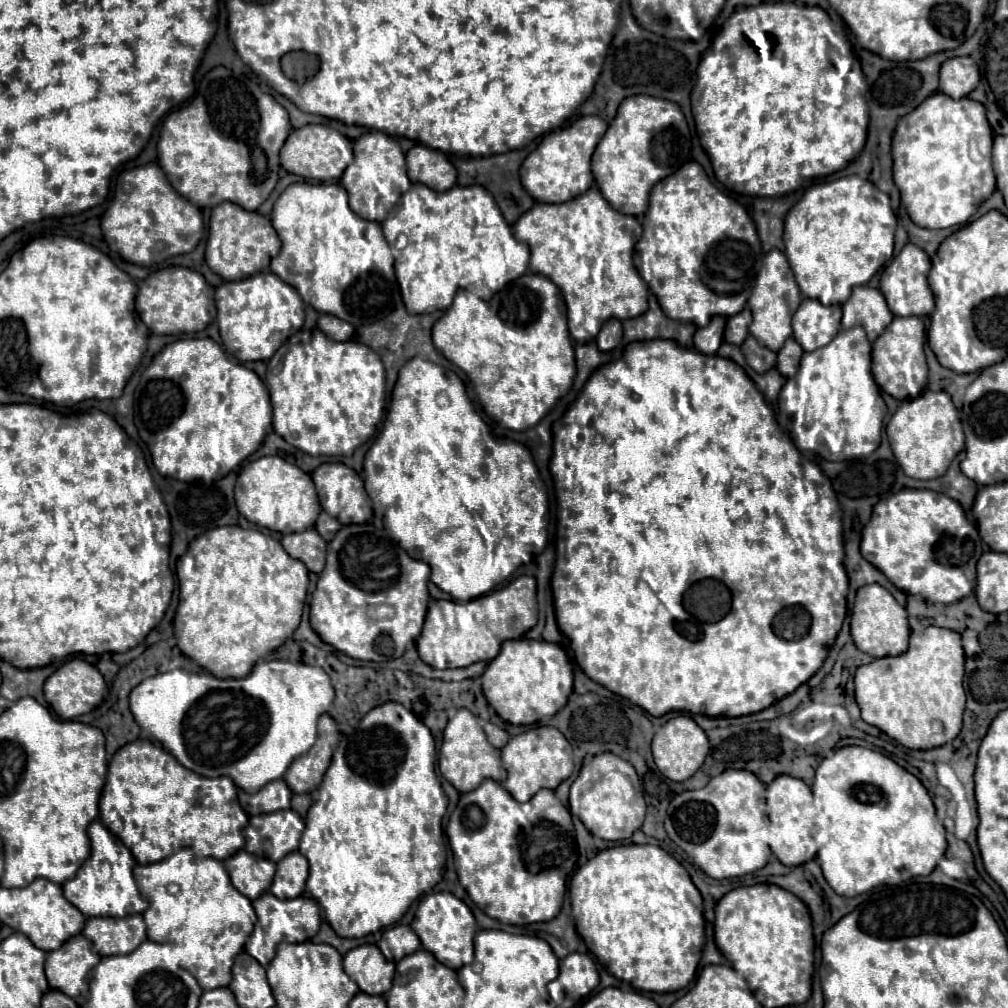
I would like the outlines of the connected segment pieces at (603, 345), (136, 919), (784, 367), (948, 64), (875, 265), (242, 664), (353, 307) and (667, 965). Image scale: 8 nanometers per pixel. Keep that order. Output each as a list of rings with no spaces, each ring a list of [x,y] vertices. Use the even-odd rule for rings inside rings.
[[[609,319],[607,323],[603,323],[599,335],[597,335],[597,347],[599,351],[611,351],[619,345],[621,341],[621,335],[623,335],[623,329],[621,329],[621,321],[617,319]]]
[[[129,915],[129,917],[121,917],[121,919],[117,919],[117,917],[93,917],[93,919],[87,919],[83,935],[93,941],[99,955],[125,955],[129,951],[135,951],[147,939],[143,915]]]
[[[789,337],[783,345],[783,349],[777,353],[777,371],[783,377],[793,377],[801,363],[801,355],[803,355],[801,345],[793,337]]]
[[[953,57],[941,65],[941,83],[939,91],[947,93],[953,99],[967,97],[979,83],[979,69],[971,57]]]
[[[847,175],[829,183],[817,183],[809,187],[805,195],[789,209],[783,229],[785,255],[789,259],[799,289],[817,291],[817,301],[829,305],[829,291],[833,291],[833,295],[841,295],[841,291],[853,291],[853,287],[865,285],[892,259],[895,225],[897,219],[891,209],[889,197],[879,191],[871,181],[857,179],[857,175]]]
[[[239,525],[213,527],[205,535],[189,543],[187,553],[177,561],[179,607],[173,619],[177,647],[195,663],[217,675],[219,679],[241,679],[249,675],[257,659],[283,645],[299,627],[307,597],[307,567],[289,557],[281,543],[257,529],[241,529]]]
[[[291,183],[283,193],[281,197],[275,201],[273,205],[273,213],[271,213],[271,223],[281,239],[281,251],[277,257],[271,259],[271,271],[285,279],[285,283],[289,283],[291,287],[295,287],[301,295],[301,299],[311,305],[315,311],[319,313],[329,313],[329,315],[335,315],[355,327],[361,327],[361,325],[369,325],[369,323],[375,323],[379,319],[383,319],[385,315],[389,315],[399,303],[401,303],[401,293],[399,293],[399,285],[397,285],[397,279],[395,279],[395,273],[393,273],[393,253],[391,253],[391,247],[387,245],[383,233],[381,233],[381,225],[379,223],[373,223],[373,221],[367,221],[367,219],[361,219],[359,215],[355,215],[351,209],[349,209],[349,203],[347,203],[347,191],[337,185],[337,183]]]
[[[617,845],[597,853],[571,877],[569,897],[577,933],[617,979],[631,983],[639,991],[671,993],[687,987],[695,977],[701,945],[705,943],[703,899],[683,865],[663,849],[655,845]]]

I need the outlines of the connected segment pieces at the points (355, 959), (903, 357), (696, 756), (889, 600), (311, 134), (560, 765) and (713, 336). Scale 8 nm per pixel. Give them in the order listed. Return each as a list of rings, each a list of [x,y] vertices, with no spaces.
[[[375,945],[351,949],[343,959],[343,969],[369,995],[383,995],[393,985],[395,963],[387,961]]]
[[[895,317],[877,337],[871,351],[871,373],[875,383],[895,399],[915,399],[927,385],[927,361],[923,353],[925,325],[921,317]]]
[[[679,715],[679,717],[669,719],[653,737],[655,765],[671,781],[689,779],[703,765],[707,753],[709,753],[709,739],[705,731],[689,715]]]
[[[865,585],[857,591],[855,607],[851,615],[851,637],[859,651],[869,653],[871,657],[885,657],[885,655],[901,655],[907,651],[909,641],[909,623],[907,611],[903,605],[895,601],[895,597],[881,585]]]
[[[305,125],[301,129],[293,129],[281,149],[281,165],[285,171],[315,181],[339,179],[351,161],[353,161],[351,141],[337,129],[327,125]]]
[[[535,727],[521,735],[511,737],[511,741],[501,749],[501,761],[507,771],[507,779],[503,787],[519,801],[529,801],[539,789],[555,789],[561,781],[565,781],[573,771],[573,747],[563,737],[563,733],[555,727]]]
[[[717,315],[709,321],[709,325],[697,329],[695,337],[693,337],[695,349],[705,355],[713,355],[723,341],[723,327],[725,327],[725,317]]]

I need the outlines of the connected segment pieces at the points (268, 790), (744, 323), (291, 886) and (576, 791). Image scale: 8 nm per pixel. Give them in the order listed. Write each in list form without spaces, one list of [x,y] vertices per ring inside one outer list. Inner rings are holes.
[[[283,779],[271,781],[261,791],[257,793],[245,793],[239,791],[239,801],[241,807],[245,809],[247,815],[259,815],[259,813],[269,813],[269,811],[279,811],[279,809],[289,809],[291,807],[291,789]]]
[[[745,307],[741,313],[729,317],[727,327],[725,327],[725,341],[733,343],[733,345],[741,345],[745,341],[745,337],[747,337],[749,323],[751,323],[749,307]]]
[[[293,851],[277,863],[277,873],[271,885],[271,893],[279,899],[293,899],[299,897],[305,889],[305,881],[309,877],[309,863],[307,859],[299,853]]]
[[[613,753],[595,755],[587,765],[581,767],[577,779],[571,785],[569,807],[571,813],[577,815],[595,837],[607,841],[629,839],[633,831],[643,825],[645,811],[647,811],[643,787],[635,767]]]

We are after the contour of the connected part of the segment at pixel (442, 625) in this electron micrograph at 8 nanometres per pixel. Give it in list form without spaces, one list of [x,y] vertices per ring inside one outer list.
[[[521,575],[503,589],[491,591],[467,603],[452,599],[433,601],[429,605],[423,631],[417,639],[417,653],[433,669],[469,667],[477,661],[489,663],[499,653],[503,641],[523,637],[537,621],[536,580]]]

